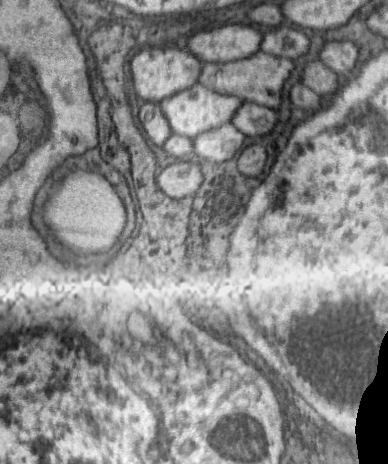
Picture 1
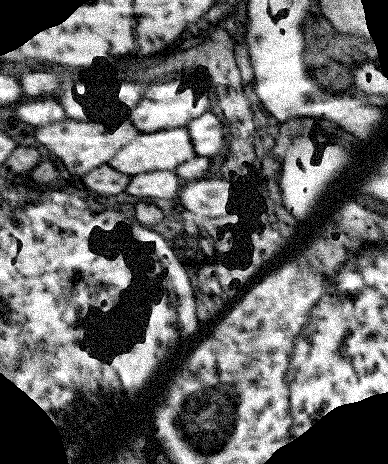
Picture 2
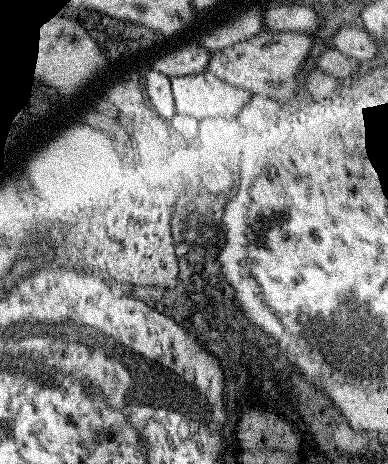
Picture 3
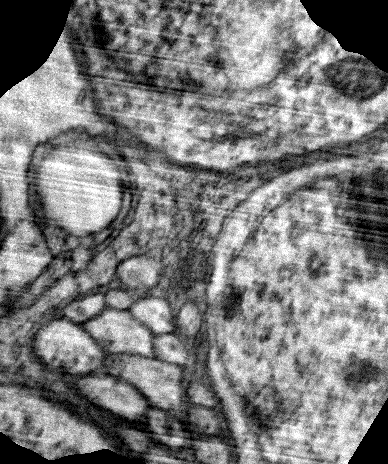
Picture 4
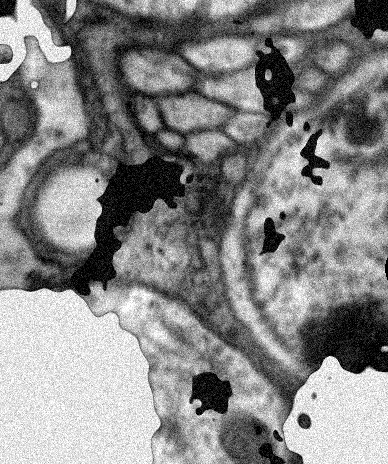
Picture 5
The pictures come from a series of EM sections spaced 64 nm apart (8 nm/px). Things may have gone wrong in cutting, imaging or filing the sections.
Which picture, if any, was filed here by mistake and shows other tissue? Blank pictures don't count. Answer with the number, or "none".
none

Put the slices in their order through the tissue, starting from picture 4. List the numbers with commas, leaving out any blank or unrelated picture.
4, 1, 5, 2, 3

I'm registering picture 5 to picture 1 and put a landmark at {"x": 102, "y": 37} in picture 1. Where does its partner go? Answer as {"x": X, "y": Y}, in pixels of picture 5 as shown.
{"x": 86, "y": 34}

